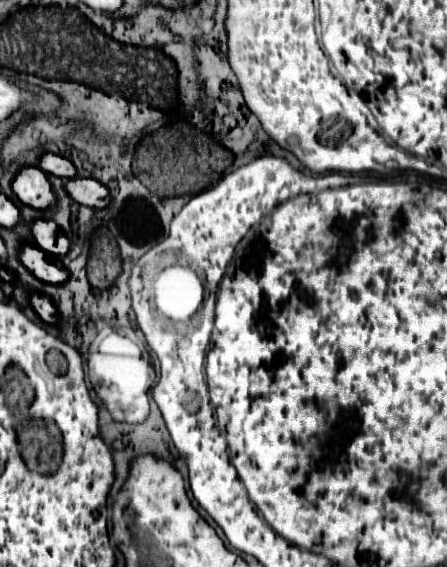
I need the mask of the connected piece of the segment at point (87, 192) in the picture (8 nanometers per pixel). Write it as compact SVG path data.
M73 179L65 185L67 193L81 205L87 205L87 207L93 207L93 209L105 209L113 203L113 197L109 193L109 189L95 181L95 179Z

